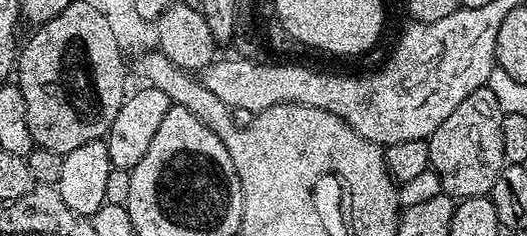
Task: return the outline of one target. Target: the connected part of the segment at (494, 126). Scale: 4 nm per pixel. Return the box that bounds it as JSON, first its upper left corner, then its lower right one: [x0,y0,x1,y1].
[428,87,508,200]

